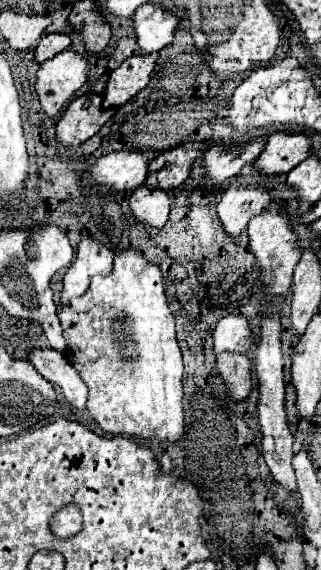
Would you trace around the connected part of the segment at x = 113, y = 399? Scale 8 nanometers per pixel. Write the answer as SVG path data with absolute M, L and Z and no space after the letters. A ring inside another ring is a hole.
M122 248L114 256L112 272L108 276L94 276L92 282L90 282L90 288L82 296L74 298L68 306L58 306L58 318L60 318L60 324L62 324L64 338L68 342L68 346L66 346L66 358L74 366L74 370L82 378L82 382L88 386L86 408L88 408L90 416L100 424L100 428L104 432L110 432L110 434L128 434L128 436L138 436L138 438L148 438L148 440L176 442L182 436L182 432L184 432L184 412L182 412L182 352L180 352L180 346L178 346L178 340L176 340L176 320L174 320L174 314L172 314L172 310L168 306L168 300L166 300L162 270L158 266L150 264L140 252L136 252L132 248Z

